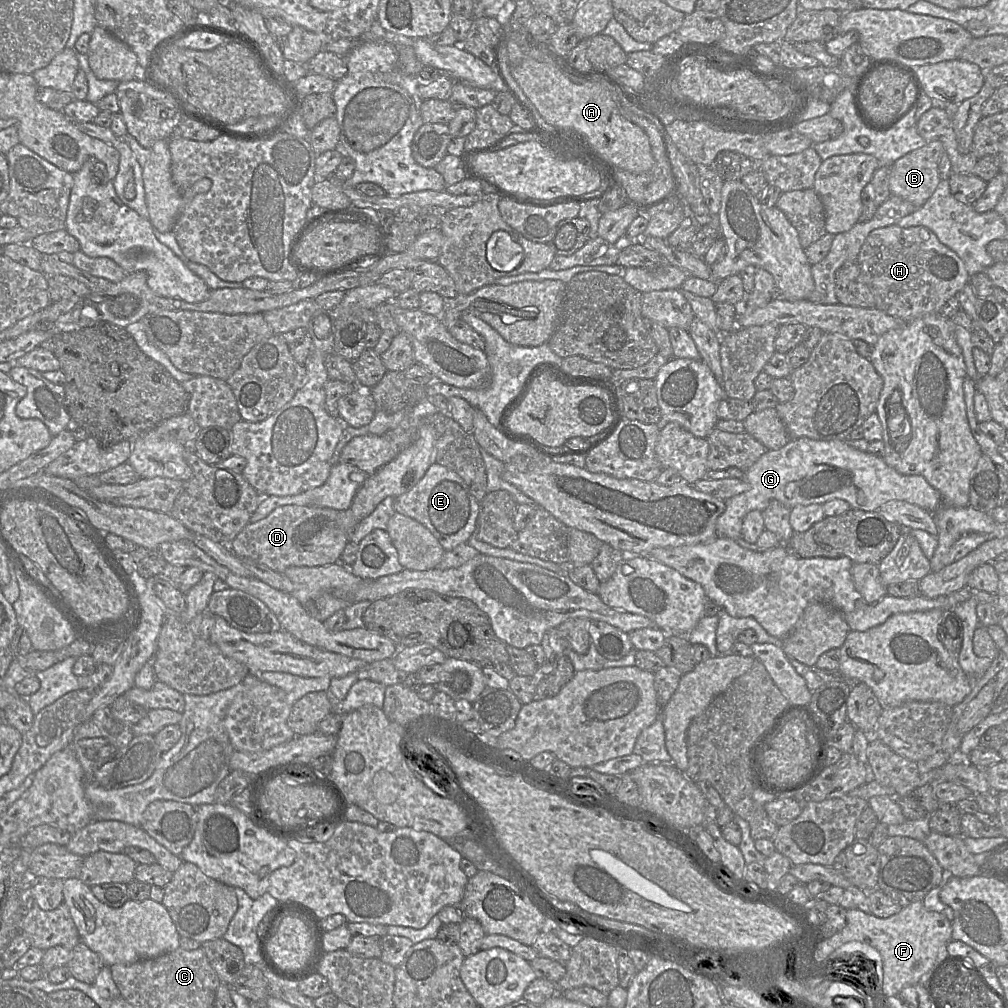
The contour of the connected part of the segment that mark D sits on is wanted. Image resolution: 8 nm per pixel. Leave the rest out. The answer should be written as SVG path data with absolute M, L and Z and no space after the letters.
M283 505L274 509L264 519L248 523L229 546L238 558L248 557L279 573L283 573L290 566L331 565L340 562L341 554L351 541L351 534L359 522L351 508L336 510Z

